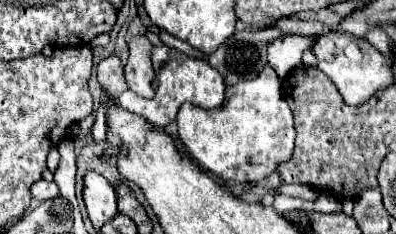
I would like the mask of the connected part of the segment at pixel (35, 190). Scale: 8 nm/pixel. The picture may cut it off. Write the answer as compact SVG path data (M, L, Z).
M39 179L33 187L31 187L31 195L37 203L41 201L47 201L47 199L53 199L59 195L59 187L53 183L53 181L45 181L45 179Z

